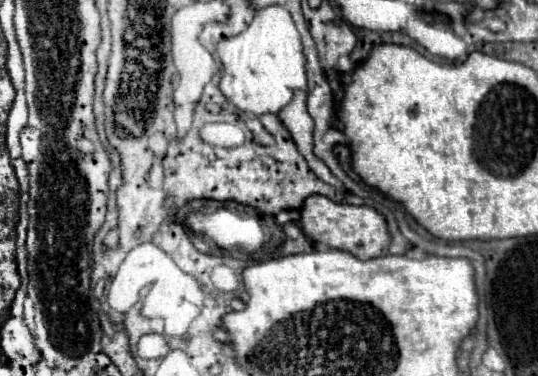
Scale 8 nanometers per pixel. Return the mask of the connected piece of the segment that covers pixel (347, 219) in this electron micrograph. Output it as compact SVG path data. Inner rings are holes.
M312 195L312 197L308 197L304 201L300 225L302 225L304 233L316 245L332 247L332 249L340 249L340 251L348 251L348 253L356 255L358 259L380 257L388 249L390 239L392 239L384 215L378 213L374 207L334 203L332 199L322 197L322 195Z

